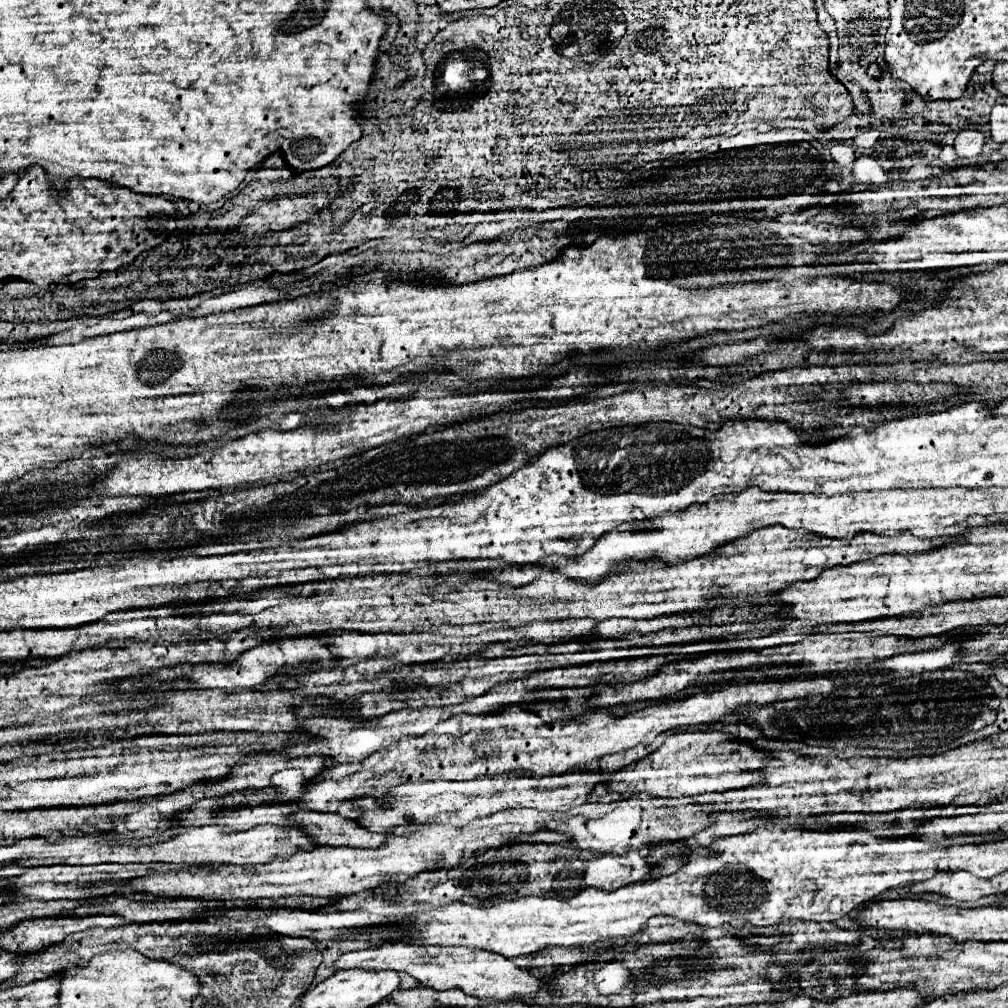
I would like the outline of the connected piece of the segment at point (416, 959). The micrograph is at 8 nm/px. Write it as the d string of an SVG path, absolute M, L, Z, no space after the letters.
M383 943L365 951L345 953L335 962L337 970L359 969L393 969L405 971L421 985L433 987L437 991L445 991L451 987L459 987L469 995L479 999L493 1001L511 1001L523 999L523 995L535 995L539 987L543 987L543 979L535 977L527 969L519 969L511 959L503 955L495 955L491 951L479 951L471 947L425 947L425 945L403 945L403 943Z

